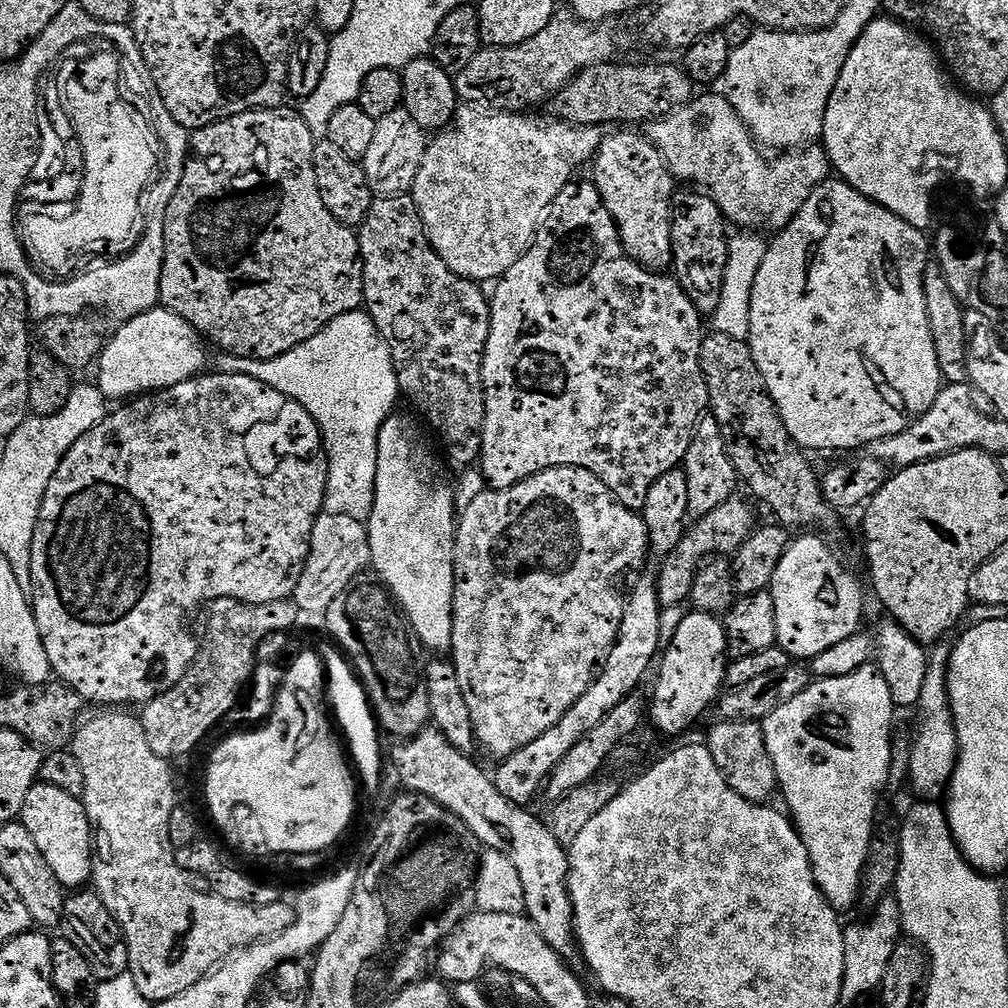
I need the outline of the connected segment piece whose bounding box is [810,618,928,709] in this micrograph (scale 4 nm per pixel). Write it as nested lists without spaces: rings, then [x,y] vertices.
[[[891,618],[884,621],[876,628],[876,636],[857,634],[846,638],[846,642],[838,642],[838,646],[830,646],[830,650],[822,650],[810,662],[813,677],[822,680],[833,680],[850,676],[861,671],[863,664],[868,664],[876,656],[879,675],[886,678],[890,686],[892,703],[897,709],[912,708],[919,705],[922,696],[922,682],[926,680],[928,669],[928,656],[925,645],[914,639],[908,631]]]

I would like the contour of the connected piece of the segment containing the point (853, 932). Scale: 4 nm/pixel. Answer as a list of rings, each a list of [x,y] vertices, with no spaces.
[[[885,898],[871,909],[872,917],[865,924],[852,924],[844,928],[844,981],[841,1001],[852,1004],[867,992],[875,993],[886,974],[886,966],[901,943],[900,911],[895,899]]]

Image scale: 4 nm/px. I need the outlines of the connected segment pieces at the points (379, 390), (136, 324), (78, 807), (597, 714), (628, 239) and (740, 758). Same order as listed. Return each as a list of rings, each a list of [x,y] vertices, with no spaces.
[[[367,311],[347,312],[334,318],[314,338],[294,346],[281,356],[269,360],[247,360],[241,356],[217,355],[216,368],[221,372],[242,374],[278,390],[291,401],[296,401],[316,420],[322,437],[323,454],[328,461],[328,485],[324,491],[323,511],[327,514],[342,514],[346,518],[367,521],[372,513],[372,491],[376,481],[376,450],[380,427],[393,415],[392,408],[400,396],[396,371],[388,344]]]
[[[151,308],[149,312],[138,314],[133,320],[123,321],[117,328],[120,329],[113,334],[112,341],[109,344],[107,341],[101,347],[98,363],[94,368],[94,383],[109,402],[128,402],[145,394],[161,392],[164,388],[178,386],[178,382],[191,380],[193,376],[201,375],[205,371],[204,363],[208,360],[207,354],[204,353],[205,341],[200,333],[195,332],[185,320],[178,318],[178,314],[174,314],[168,308]]]
[[[37,782],[26,794],[19,819],[29,831],[41,858],[46,866],[50,866],[61,888],[80,890],[91,881],[94,833],[92,825],[88,823],[83,803],[77,797],[66,794],[66,790],[58,790],[58,786]]]
[[[644,576],[637,582],[632,597],[627,597],[618,638],[609,648],[608,655],[604,657],[602,667],[586,694],[582,694],[582,698],[578,698],[578,702],[566,710],[560,721],[546,730],[546,734],[542,734],[542,738],[534,738],[530,746],[522,746],[522,750],[503,757],[497,763],[500,765],[494,771],[494,783],[502,798],[521,806],[531,805],[531,800],[541,795],[554,766],[558,766],[558,762],[570,754],[570,749],[578,746],[578,742],[582,742],[582,738],[586,738],[586,734],[590,734],[590,730],[594,730],[594,726],[598,726],[598,722],[602,722],[602,718],[606,718],[606,714],[610,714],[618,702],[637,691],[640,679],[647,674],[651,664],[653,667],[662,648],[660,612],[662,613],[662,605],[656,593],[656,576]]]
[[[616,130],[616,131],[624,131],[624,132],[616,132],[613,134],[605,135],[603,142],[600,143],[600,148],[596,152],[594,159],[591,161],[590,169],[592,168],[592,173],[590,173],[590,179],[593,184],[596,185],[596,189],[598,190],[598,194],[600,195],[600,200],[606,206],[606,210],[610,210],[610,214],[614,218],[614,222],[616,223],[616,229],[618,230],[618,234],[620,235],[620,241],[622,242],[622,246],[624,247],[624,254],[629,256],[630,259],[633,260],[636,264],[641,264],[643,268],[647,268],[649,270],[664,270],[672,264],[672,197],[674,195],[674,187],[672,188],[672,184],[674,185],[674,177],[671,172],[669,172],[668,167],[666,166],[666,162],[662,158],[662,154],[659,152],[653,144],[648,141],[647,135],[638,133],[636,130]]]
[[[720,720],[709,730],[706,746],[728,785],[742,794],[742,798],[762,804],[771,801],[772,795],[777,795],[774,762],[766,750],[764,730],[759,723],[751,720]]]

